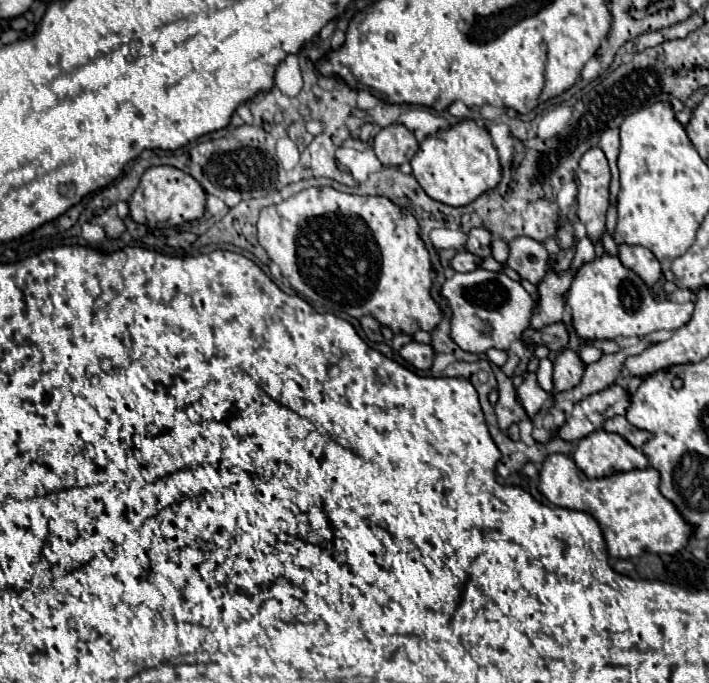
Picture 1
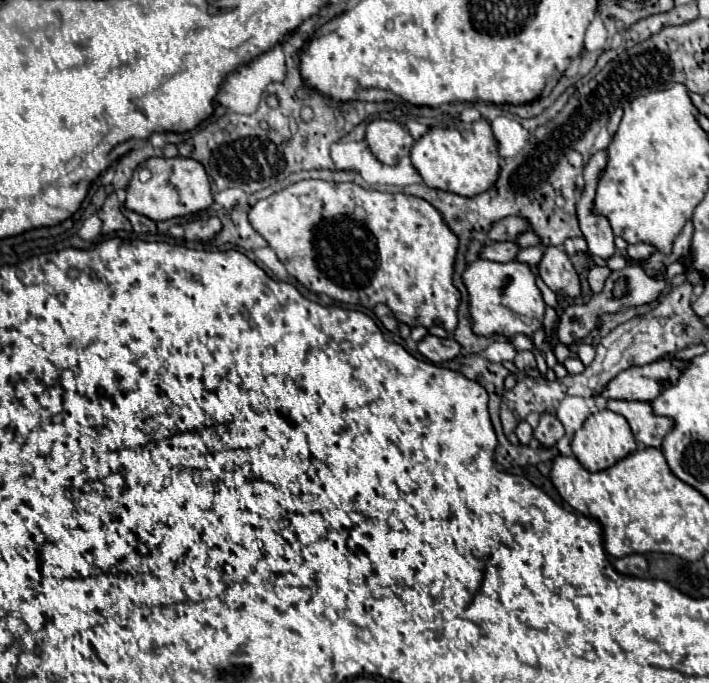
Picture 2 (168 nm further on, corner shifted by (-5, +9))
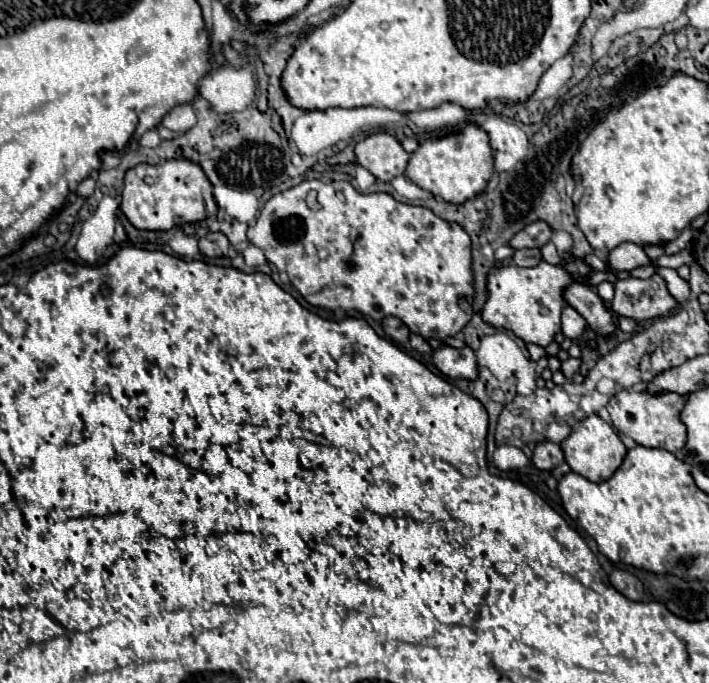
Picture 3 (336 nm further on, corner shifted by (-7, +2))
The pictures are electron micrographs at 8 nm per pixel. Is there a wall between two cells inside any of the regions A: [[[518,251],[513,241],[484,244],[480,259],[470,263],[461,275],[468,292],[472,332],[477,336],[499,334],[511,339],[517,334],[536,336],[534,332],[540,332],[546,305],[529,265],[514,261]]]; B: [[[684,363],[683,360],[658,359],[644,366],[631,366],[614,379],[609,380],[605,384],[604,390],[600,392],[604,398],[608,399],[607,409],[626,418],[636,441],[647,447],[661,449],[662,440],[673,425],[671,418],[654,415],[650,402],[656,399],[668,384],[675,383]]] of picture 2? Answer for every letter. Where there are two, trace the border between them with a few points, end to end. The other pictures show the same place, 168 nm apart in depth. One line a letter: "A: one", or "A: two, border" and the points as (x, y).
A: two, border (480, 259), (503, 262), (513, 261)
B: two, border (608, 400), (625, 399), (649, 402)

